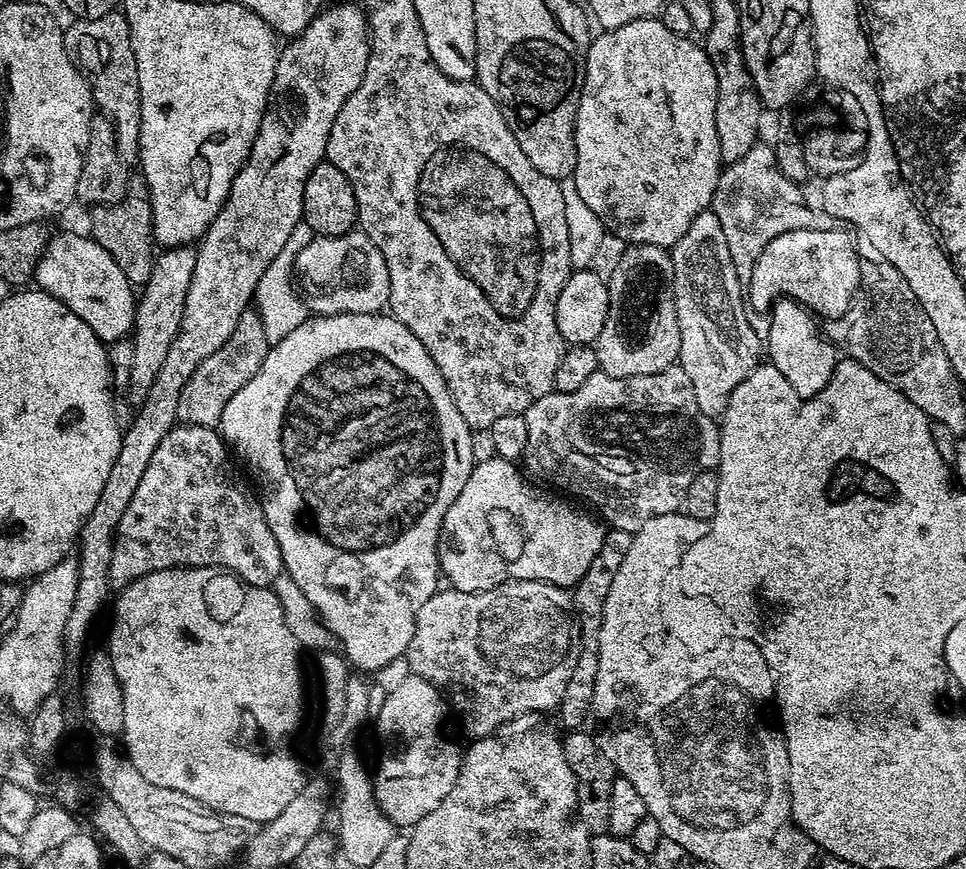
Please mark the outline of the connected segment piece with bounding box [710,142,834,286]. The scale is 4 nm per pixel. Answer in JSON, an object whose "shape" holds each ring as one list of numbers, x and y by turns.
{"shape":[[757,142,738,162,727,165,718,178,710,210,722,222,726,246,730,246,730,262,738,274,741,286,751,280,751,271,767,243,778,235,792,230,826,230,834,228,832,215,823,207,811,208,800,201,801,185,796,184,776,165,776,149,770,143]]}

